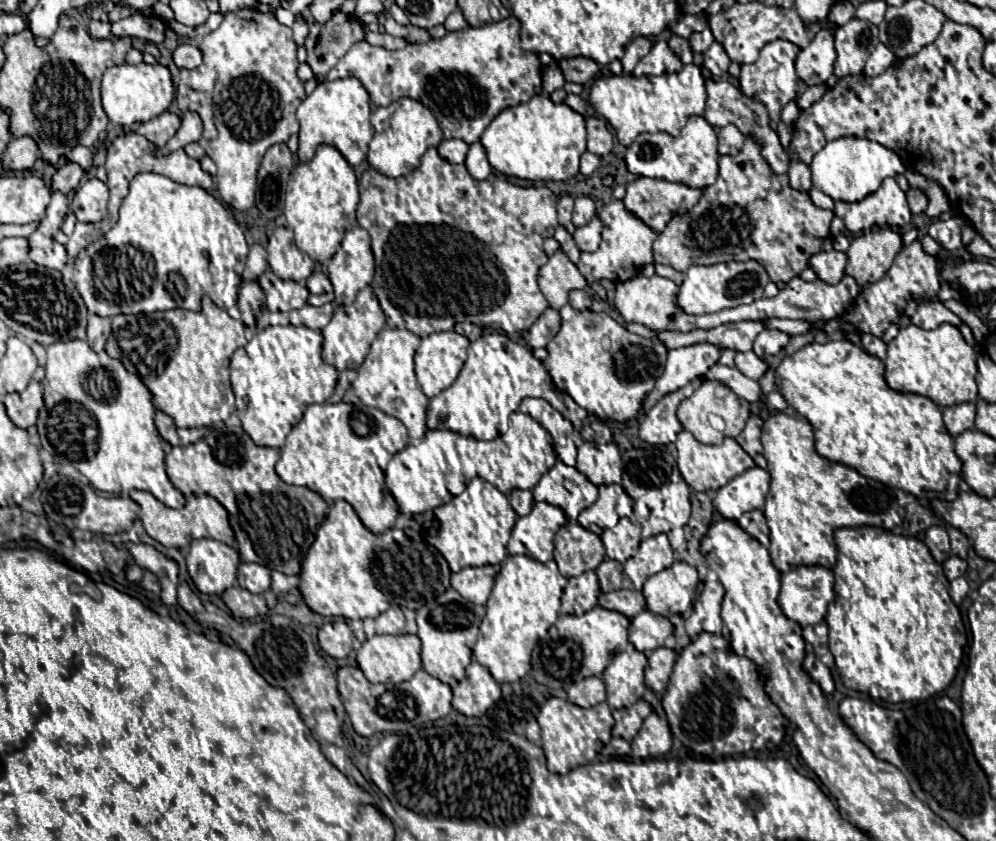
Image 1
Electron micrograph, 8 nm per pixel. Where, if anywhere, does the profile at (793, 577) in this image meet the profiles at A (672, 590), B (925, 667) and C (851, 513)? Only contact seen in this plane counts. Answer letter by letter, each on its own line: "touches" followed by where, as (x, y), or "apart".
A: apart
B: touches (833, 594)
C: touches (807, 564)

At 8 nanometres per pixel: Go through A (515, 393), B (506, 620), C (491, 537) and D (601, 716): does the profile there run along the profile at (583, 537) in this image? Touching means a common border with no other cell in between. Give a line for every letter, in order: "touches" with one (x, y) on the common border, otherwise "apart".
A: apart
B: touches (559, 569)
C: apart
D: apart

